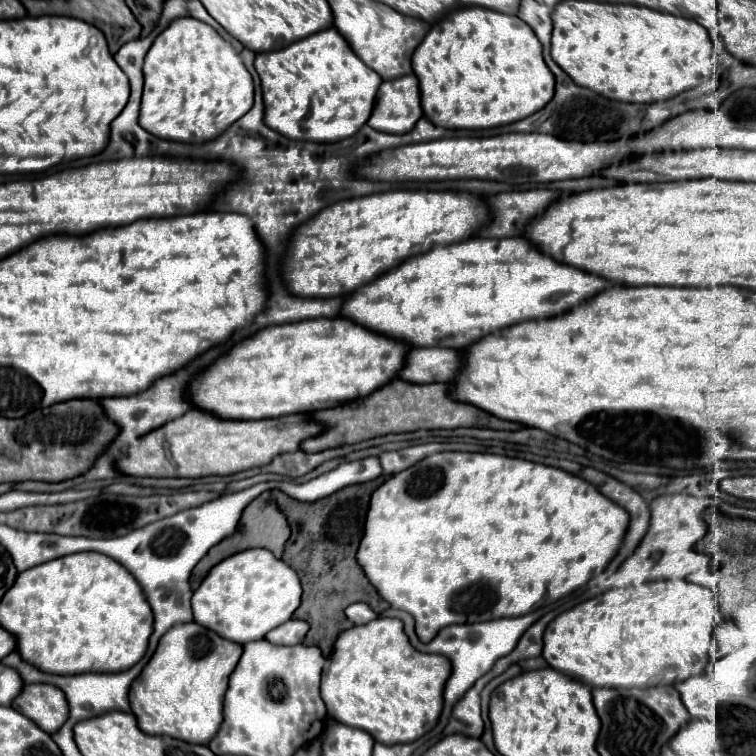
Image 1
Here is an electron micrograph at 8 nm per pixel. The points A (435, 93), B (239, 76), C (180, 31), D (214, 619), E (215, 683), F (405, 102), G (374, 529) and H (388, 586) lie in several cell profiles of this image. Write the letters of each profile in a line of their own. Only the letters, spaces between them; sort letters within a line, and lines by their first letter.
A
B C
D
E
F
G H

